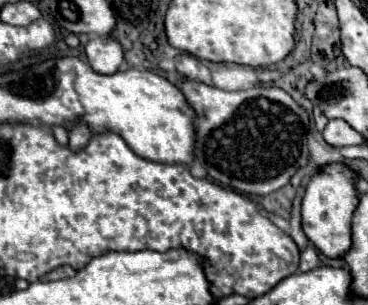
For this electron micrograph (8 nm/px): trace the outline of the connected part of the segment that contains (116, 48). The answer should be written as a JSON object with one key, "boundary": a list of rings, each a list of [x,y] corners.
{"boundary":[[[92,37],[86,43],[86,57],[96,73],[112,75],[124,61],[122,45],[110,37]]]}

